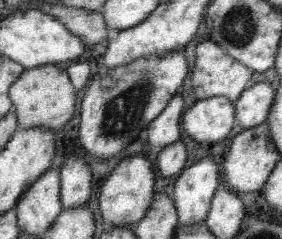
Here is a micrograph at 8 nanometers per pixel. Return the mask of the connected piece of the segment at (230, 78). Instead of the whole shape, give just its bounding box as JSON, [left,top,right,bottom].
[190,39,252,102]

